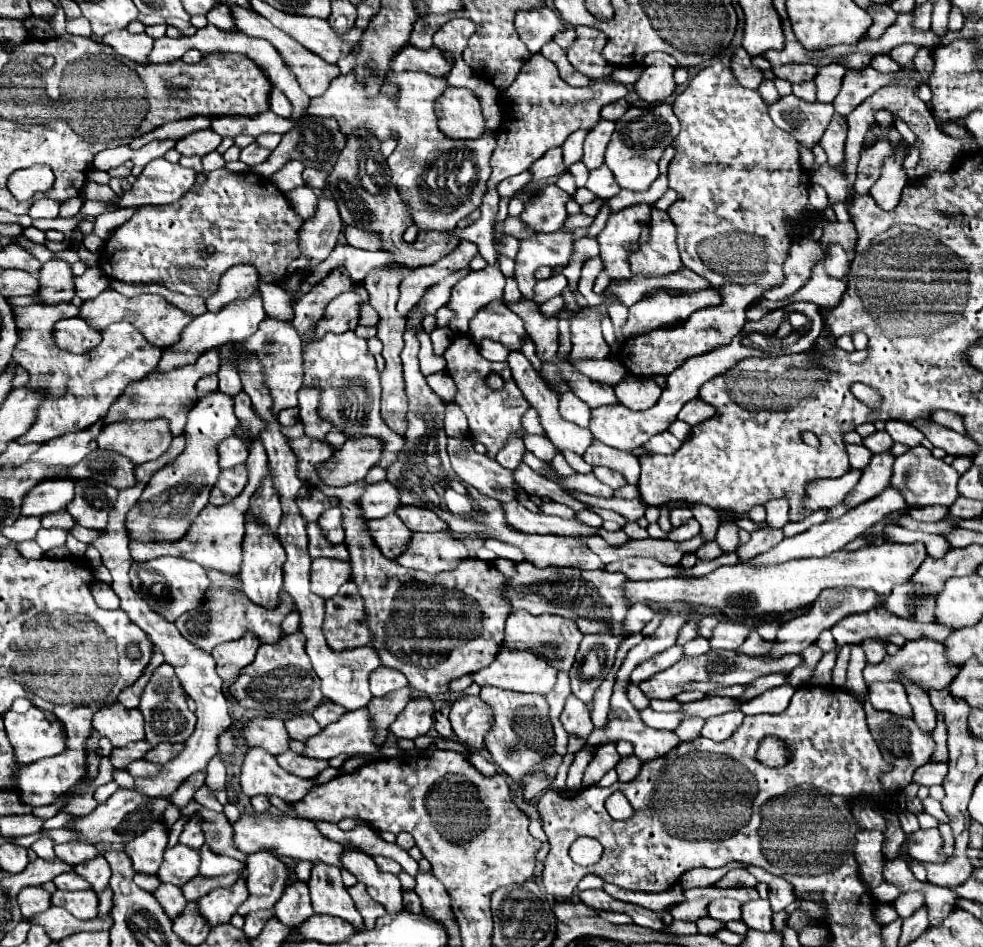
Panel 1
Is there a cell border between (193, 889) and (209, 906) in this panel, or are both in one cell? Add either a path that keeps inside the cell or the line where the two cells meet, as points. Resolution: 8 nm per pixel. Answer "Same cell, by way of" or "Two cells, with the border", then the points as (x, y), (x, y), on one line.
Two cells, with the border (195, 902), (200, 897), (205, 897), (210, 891), (219, 888), (231, 889), (241, 878), (245, 878)

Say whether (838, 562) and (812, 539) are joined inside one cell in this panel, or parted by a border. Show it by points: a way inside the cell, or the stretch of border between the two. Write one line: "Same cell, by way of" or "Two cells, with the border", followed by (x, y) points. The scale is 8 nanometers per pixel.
Two cells, with the border (747, 562), (747, 564), (755, 568), (762, 565), (781, 565), (791, 560), (827, 557), (832, 553), (845, 549)

